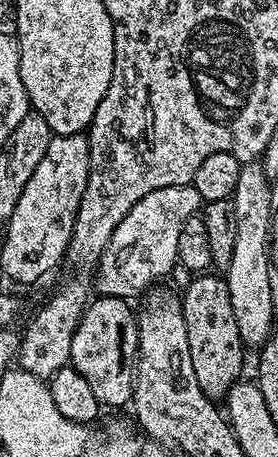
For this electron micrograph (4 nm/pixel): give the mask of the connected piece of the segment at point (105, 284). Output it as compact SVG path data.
M171 185L150 191L114 227L110 243L102 251L99 261L94 266L94 289L105 297L139 298L159 279L167 278L172 268L178 264L178 234L186 219L201 212L202 202L193 185Z

